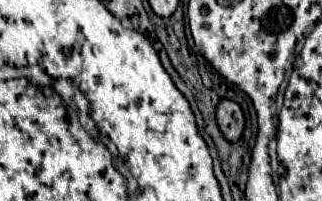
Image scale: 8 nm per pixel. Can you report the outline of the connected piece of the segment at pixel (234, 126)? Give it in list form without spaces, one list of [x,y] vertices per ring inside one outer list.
[[[222,99],[216,109],[218,127],[228,141],[238,141],[244,131],[244,113],[236,101]]]

